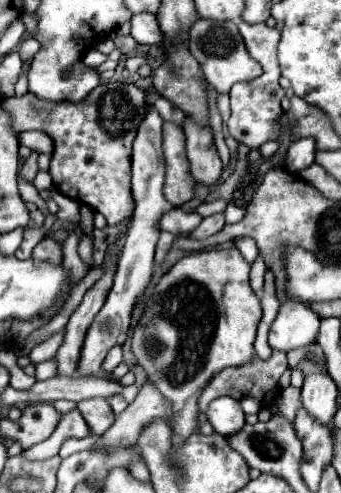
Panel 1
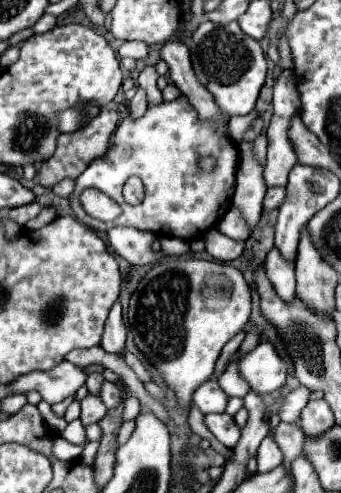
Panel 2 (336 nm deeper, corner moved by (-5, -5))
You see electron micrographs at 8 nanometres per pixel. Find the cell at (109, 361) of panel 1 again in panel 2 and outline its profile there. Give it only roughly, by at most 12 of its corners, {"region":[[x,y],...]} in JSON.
{"region":[[116,301],[106,319],[100,345],[120,353],[126,341],[122,305]]}

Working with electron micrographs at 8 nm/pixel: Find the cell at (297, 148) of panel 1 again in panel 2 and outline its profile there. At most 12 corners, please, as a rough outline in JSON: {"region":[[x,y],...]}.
{"region":[[284,187],[266,191],[262,215],[278,209],[286,197]]}

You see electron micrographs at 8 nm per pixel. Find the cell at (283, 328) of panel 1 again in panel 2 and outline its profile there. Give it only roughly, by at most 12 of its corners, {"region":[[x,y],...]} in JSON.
{"region":[[264,341],[238,359],[240,377],[258,395],[280,389],[286,363]]}

